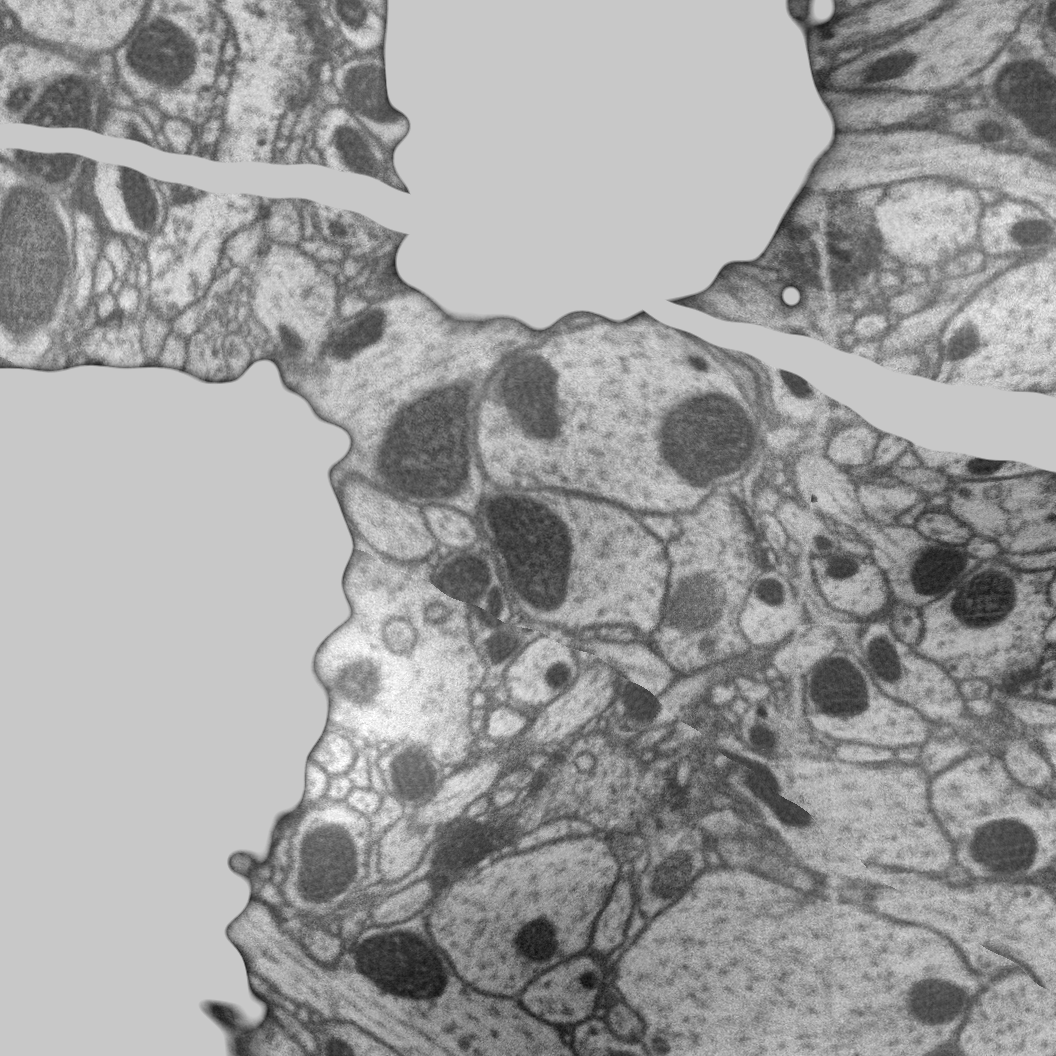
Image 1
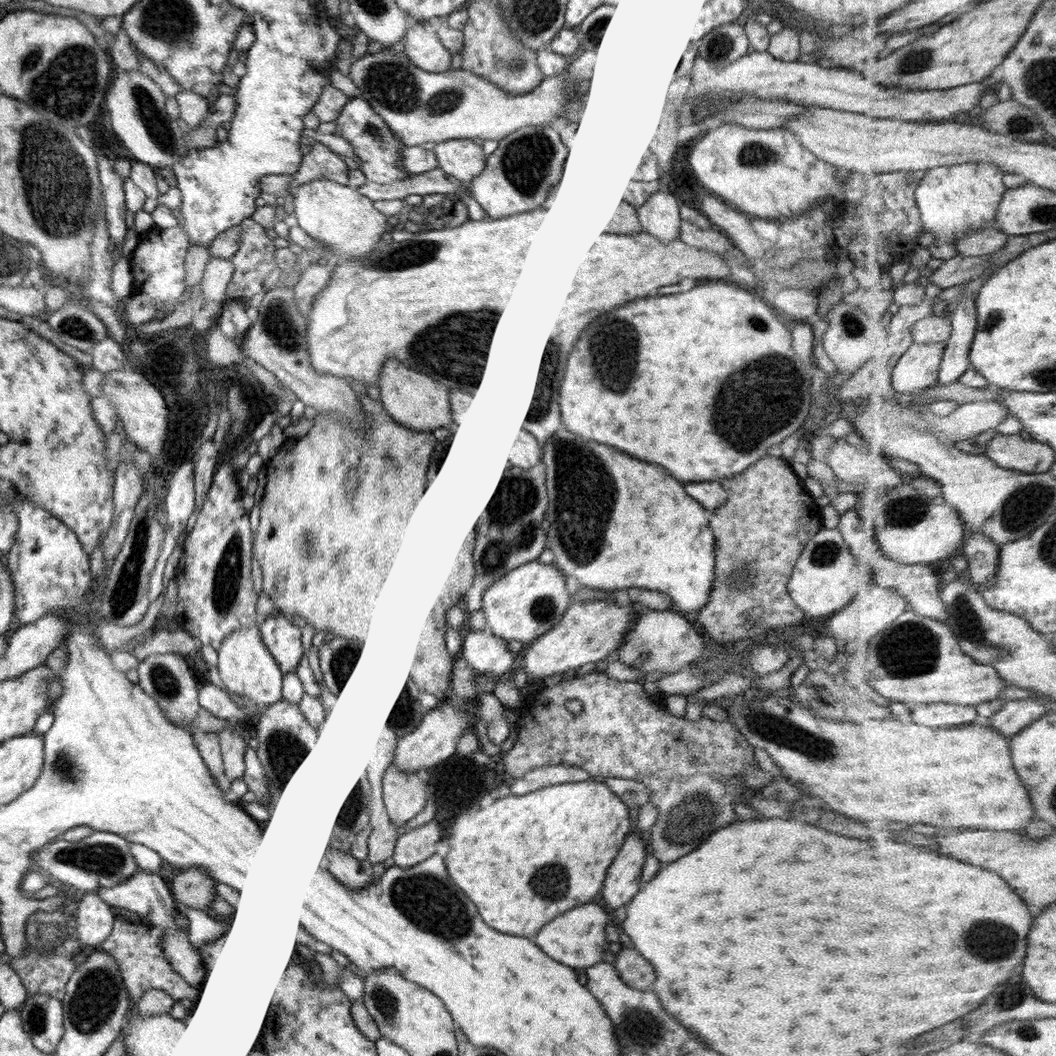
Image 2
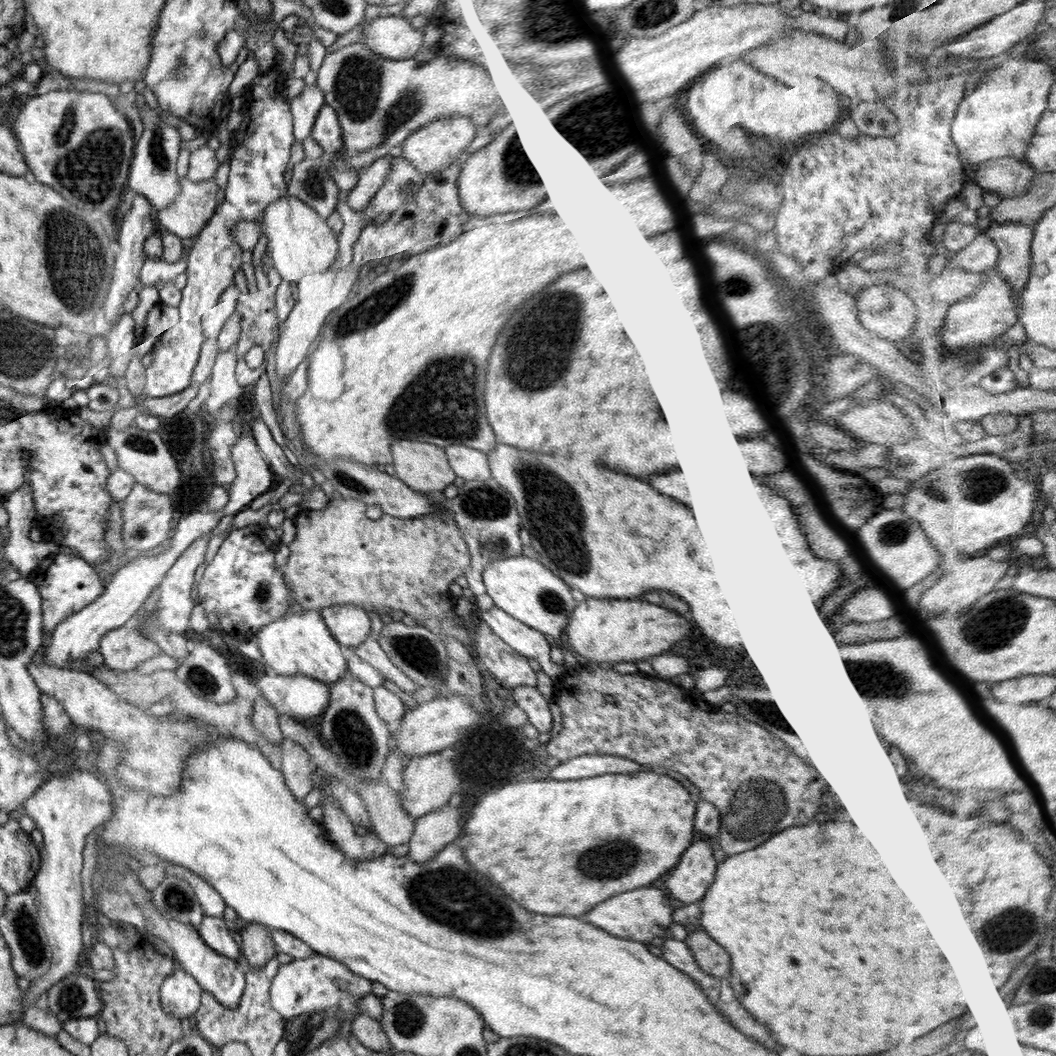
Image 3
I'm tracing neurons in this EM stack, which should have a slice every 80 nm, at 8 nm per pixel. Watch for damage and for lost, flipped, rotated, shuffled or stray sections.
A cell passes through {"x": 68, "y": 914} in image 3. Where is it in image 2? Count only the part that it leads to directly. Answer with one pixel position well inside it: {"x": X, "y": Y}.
{"x": 11, "y": 770}

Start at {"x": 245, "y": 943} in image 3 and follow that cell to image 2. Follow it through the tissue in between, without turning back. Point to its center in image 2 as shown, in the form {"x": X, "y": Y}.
{"x": 194, "y": 889}

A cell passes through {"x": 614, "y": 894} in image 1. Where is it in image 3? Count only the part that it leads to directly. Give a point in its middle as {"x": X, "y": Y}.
{"x": 695, "y": 874}

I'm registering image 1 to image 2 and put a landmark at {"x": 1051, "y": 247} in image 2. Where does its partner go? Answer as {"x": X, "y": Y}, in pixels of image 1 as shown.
{"x": 1023, "y": 269}

